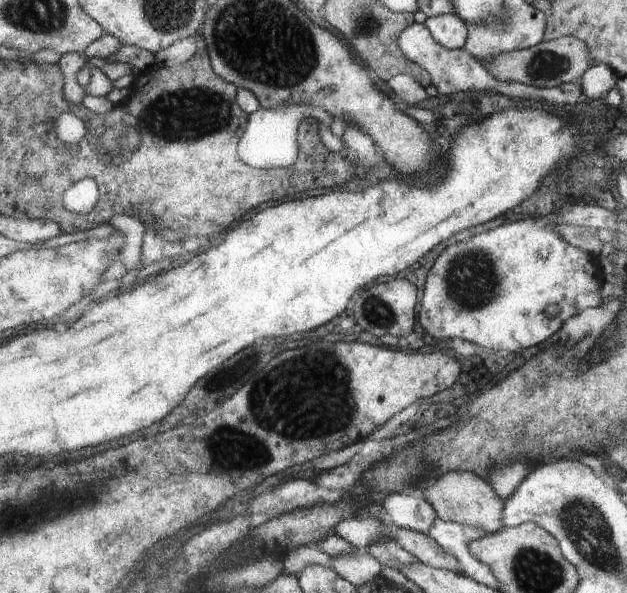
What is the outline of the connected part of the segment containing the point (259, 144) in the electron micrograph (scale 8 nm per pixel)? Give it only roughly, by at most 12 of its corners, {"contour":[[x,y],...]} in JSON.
{"contour":[[318,106],[261,108],[249,115],[239,159],[262,169],[290,168],[299,125],[335,119]]}

